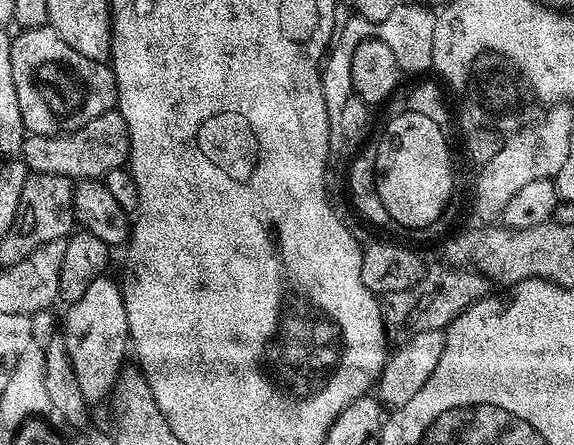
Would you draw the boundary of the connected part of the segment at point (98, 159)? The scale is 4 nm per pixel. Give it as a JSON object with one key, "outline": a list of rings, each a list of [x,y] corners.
{"outline":[[[112,110],[85,122],[72,132],[62,136],[28,135],[23,141],[21,160],[31,172],[41,174],[61,174],[72,182],[97,180],[109,170],[117,170],[128,163],[131,154],[131,139],[125,126],[125,118],[117,110]]]}

